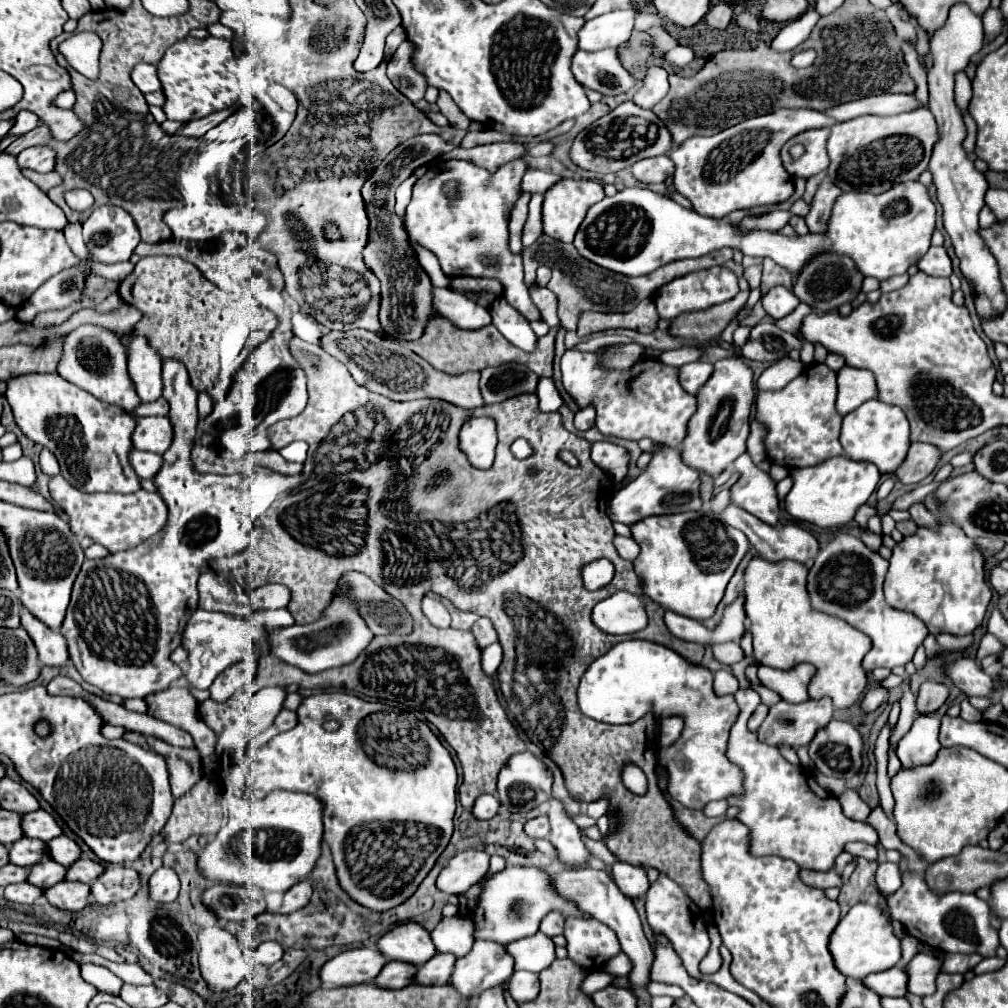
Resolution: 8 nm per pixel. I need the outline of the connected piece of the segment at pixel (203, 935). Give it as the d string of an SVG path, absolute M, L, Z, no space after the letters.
M199 892L191 894L191 902L193 902L195 910L197 910L197 922L203 926L203 930L199 932L199 944L201 944L199 968L201 968L201 976L207 982L211 992L229 992L231 988L235 988L247 976L247 966L243 962L237 940L227 930L223 930L219 926L219 920L217 920L215 914L211 914L203 904L199 904L197 894Z

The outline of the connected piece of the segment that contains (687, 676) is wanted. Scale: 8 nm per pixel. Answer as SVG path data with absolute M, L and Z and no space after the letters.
M623 640L615 644L609 652L599 656L591 662L587 672L581 676L581 684L577 690L577 702L585 716L591 716L593 720L607 722L607 724L631 724L639 718L643 718L647 712L653 712L657 718L667 716L679 716L685 722L683 734L675 744L665 748L663 754L659 754L659 764L669 774L668 793L674 799L693 810L701 810L711 800L723 800L729 794L741 792L743 774L737 772L737 768L725 758L727 750L727 738L729 730L737 720L739 706L733 698L733 694L717 696L713 690L713 672L703 664L687 664L683 656L677 652L659 646L655 642L647 640Z

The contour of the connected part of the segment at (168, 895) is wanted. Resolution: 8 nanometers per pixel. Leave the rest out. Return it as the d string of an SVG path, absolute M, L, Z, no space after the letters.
M161 866L149 880L149 898L153 902L173 902L179 894L179 878L175 870Z

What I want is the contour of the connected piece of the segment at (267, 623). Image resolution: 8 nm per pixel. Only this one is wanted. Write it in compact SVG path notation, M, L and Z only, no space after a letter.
M287 608L261 610L251 620L235 618L235 616L221 614L221 612L195 610L191 620L187 622L187 628L183 628L183 634L181 634L181 646L189 654L189 670L185 674L187 686L205 690L213 682L213 676L223 672L233 662L241 660L241 654L245 652L245 644L265 646L265 654L269 654L267 652L267 648L269 648L269 644L267 644L267 628L271 630L271 628L277 628L277 626L291 626L291 624L293 624L293 616L289 614Z

